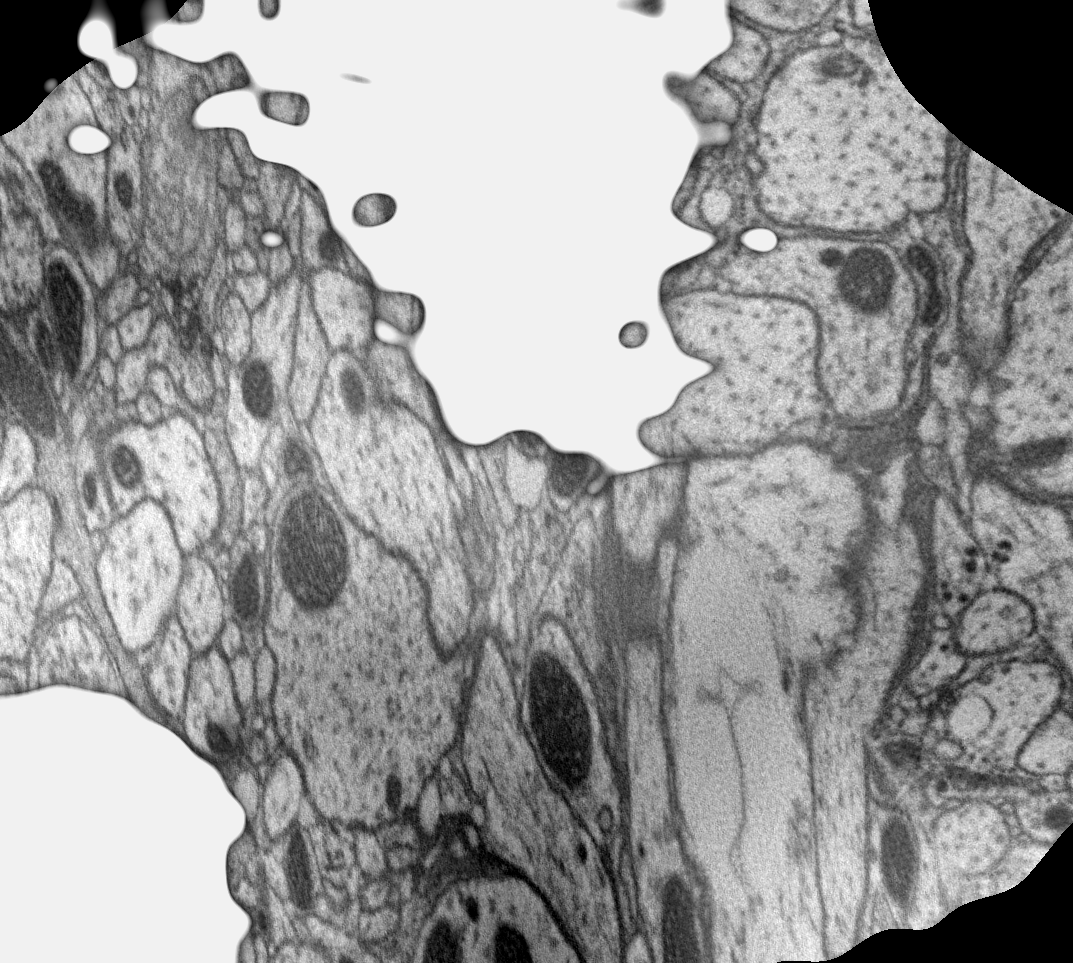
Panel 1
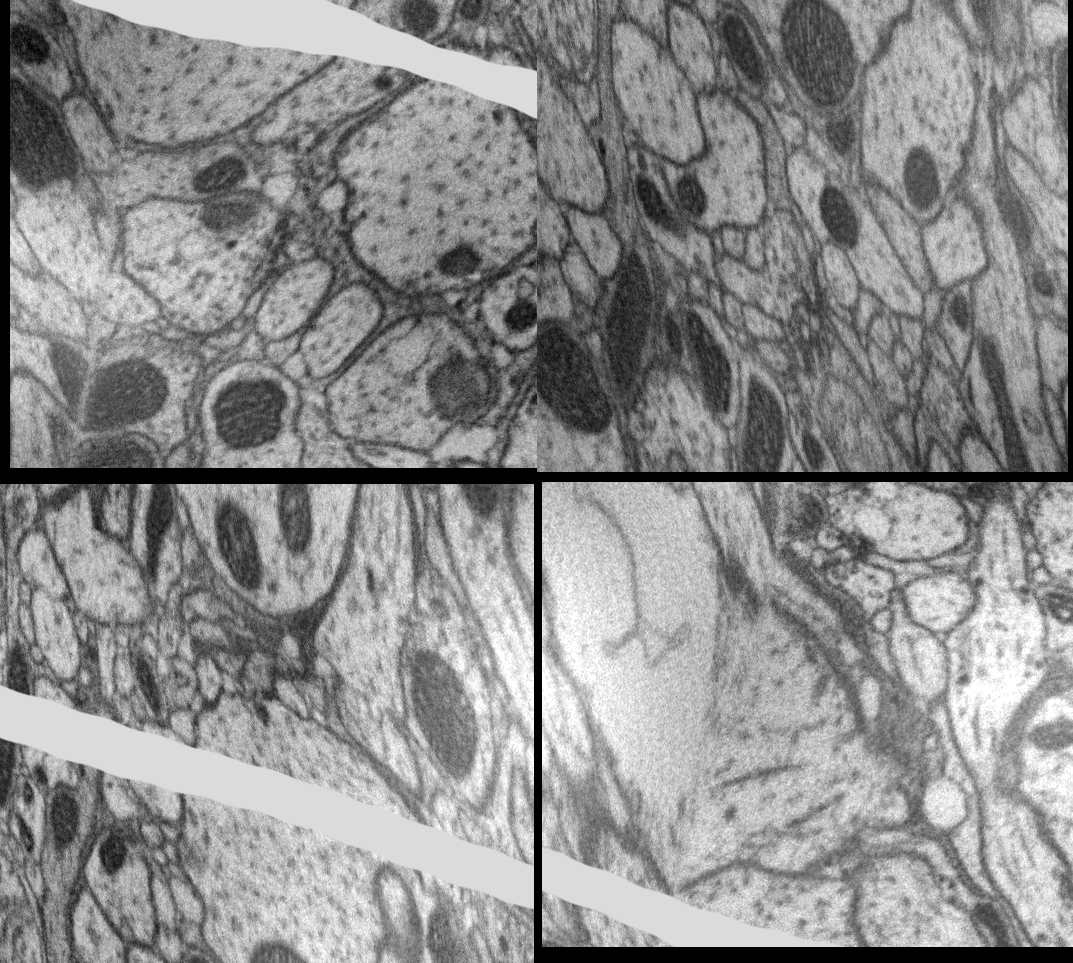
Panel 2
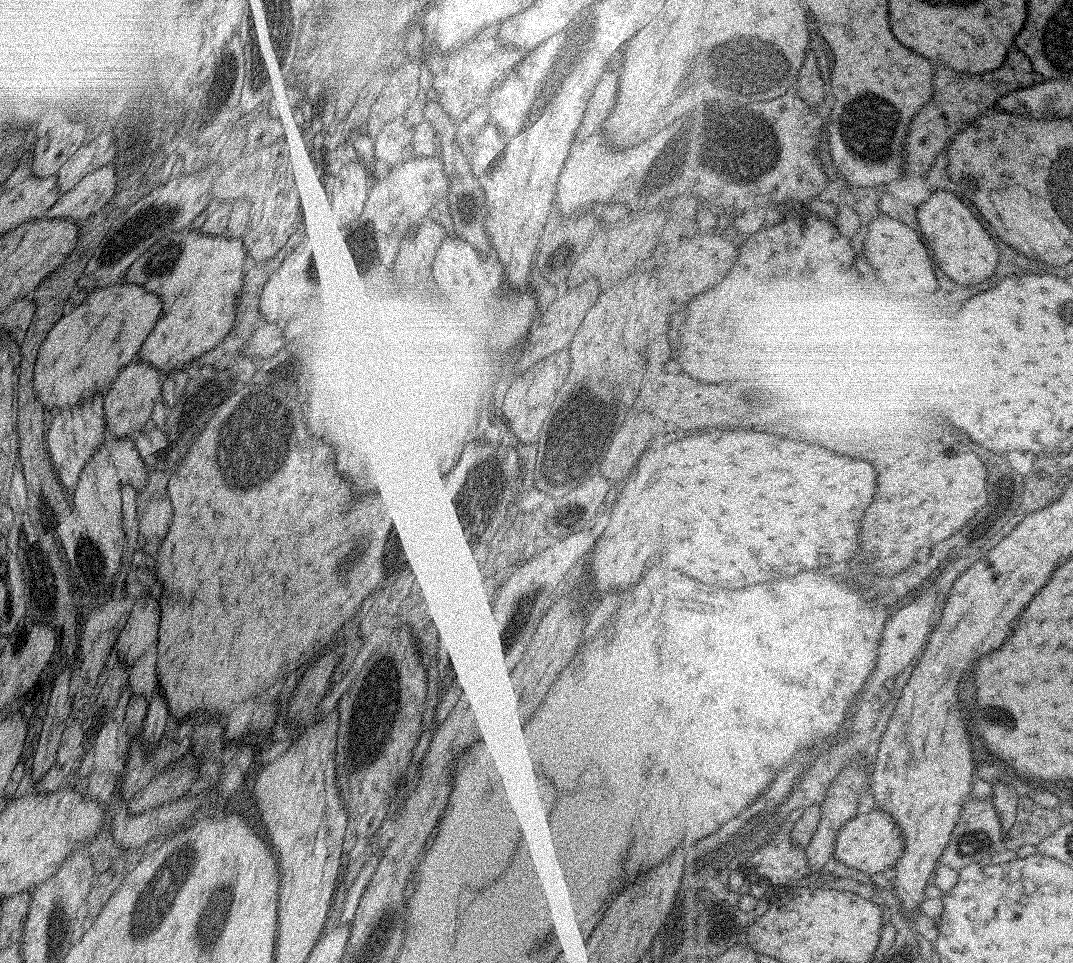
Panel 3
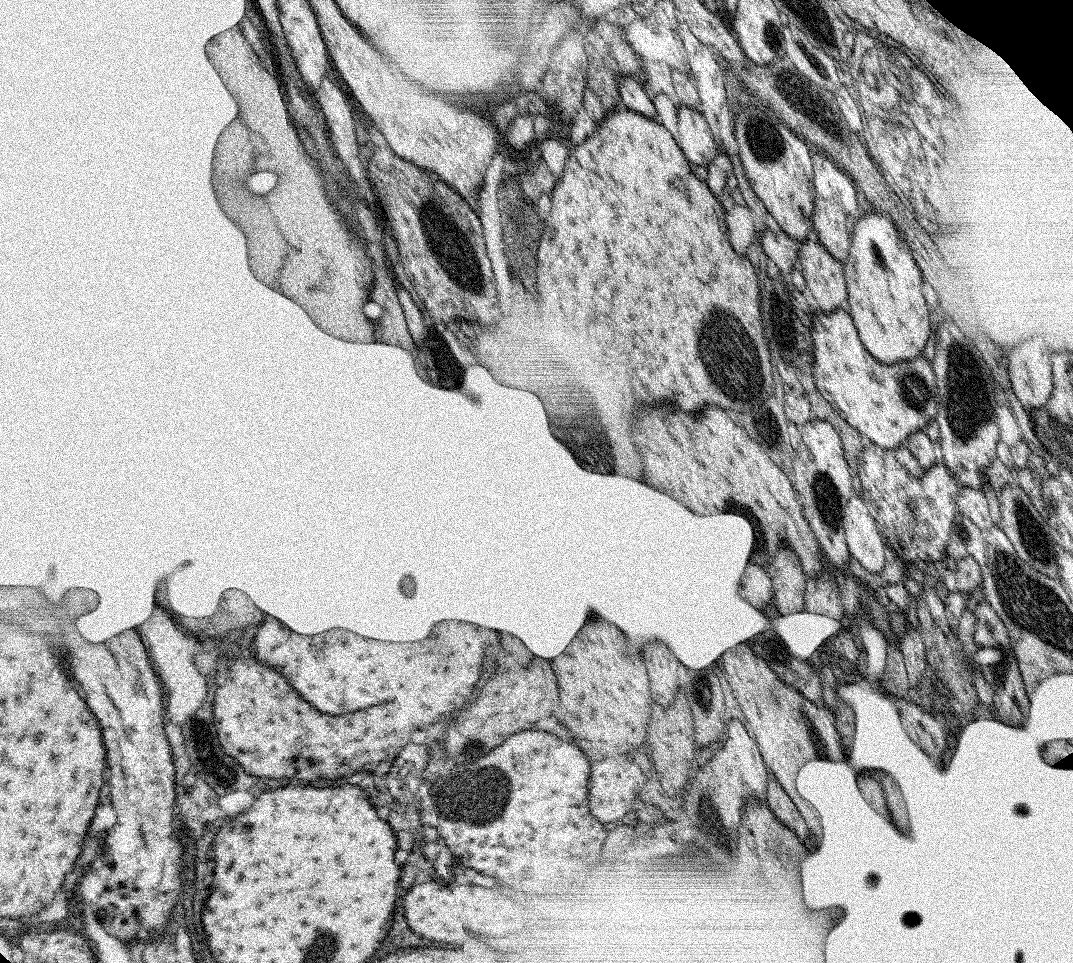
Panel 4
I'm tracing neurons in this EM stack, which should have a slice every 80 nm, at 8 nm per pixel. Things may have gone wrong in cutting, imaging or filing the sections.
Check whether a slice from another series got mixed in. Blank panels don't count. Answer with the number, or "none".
none

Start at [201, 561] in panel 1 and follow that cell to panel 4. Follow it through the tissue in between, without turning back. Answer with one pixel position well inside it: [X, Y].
[826, 276]

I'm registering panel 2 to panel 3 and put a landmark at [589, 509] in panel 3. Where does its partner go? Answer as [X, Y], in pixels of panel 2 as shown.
[51, 51]

